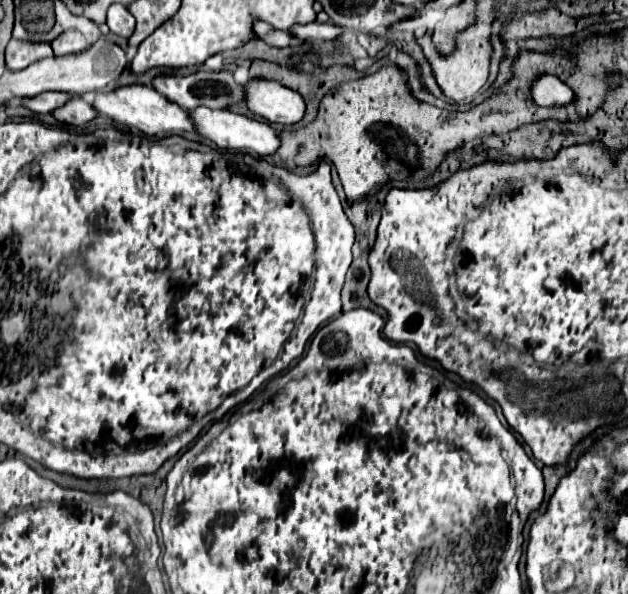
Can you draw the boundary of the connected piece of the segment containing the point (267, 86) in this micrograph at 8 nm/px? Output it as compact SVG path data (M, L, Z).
M251 80L245 84L247 106L273 124L297 124L305 116L305 100L295 90L271 80Z

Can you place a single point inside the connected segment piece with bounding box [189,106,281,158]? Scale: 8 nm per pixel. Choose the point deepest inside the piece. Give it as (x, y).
(231, 131)

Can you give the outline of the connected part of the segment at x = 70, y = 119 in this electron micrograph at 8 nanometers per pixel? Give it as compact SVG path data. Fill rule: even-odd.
M75 96L65 106L57 108L57 112L53 112L53 114L59 122L73 124L73 126L81 126L81 124L87 124L93 118L97 118L97 110L89 102L85 102L81 96Z

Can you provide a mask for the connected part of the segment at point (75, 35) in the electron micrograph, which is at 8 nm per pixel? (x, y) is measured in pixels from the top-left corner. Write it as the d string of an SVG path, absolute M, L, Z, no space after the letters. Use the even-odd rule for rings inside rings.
M67 30L57 40L53 40L51 46L53 46L55 56L71 56L71 54L77 54L77 52L85 52L85 48L89 48L91 44L79 32Z

